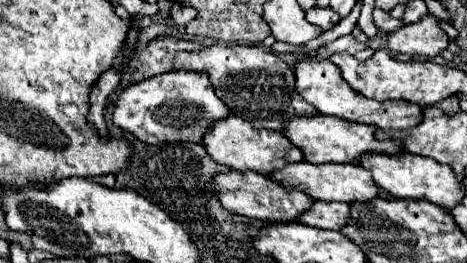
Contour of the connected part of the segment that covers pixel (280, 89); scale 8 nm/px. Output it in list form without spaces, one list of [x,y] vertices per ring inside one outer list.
[[[206,46],[196,52],[178,52],[172,64],[174,70],[206,72],[214,92],[230,112],[242,120],[252,122],[256,128],[282,130],[282,124],[292,116],[318,114],[294,88],[294,74],[280,56],[258,46]]]

